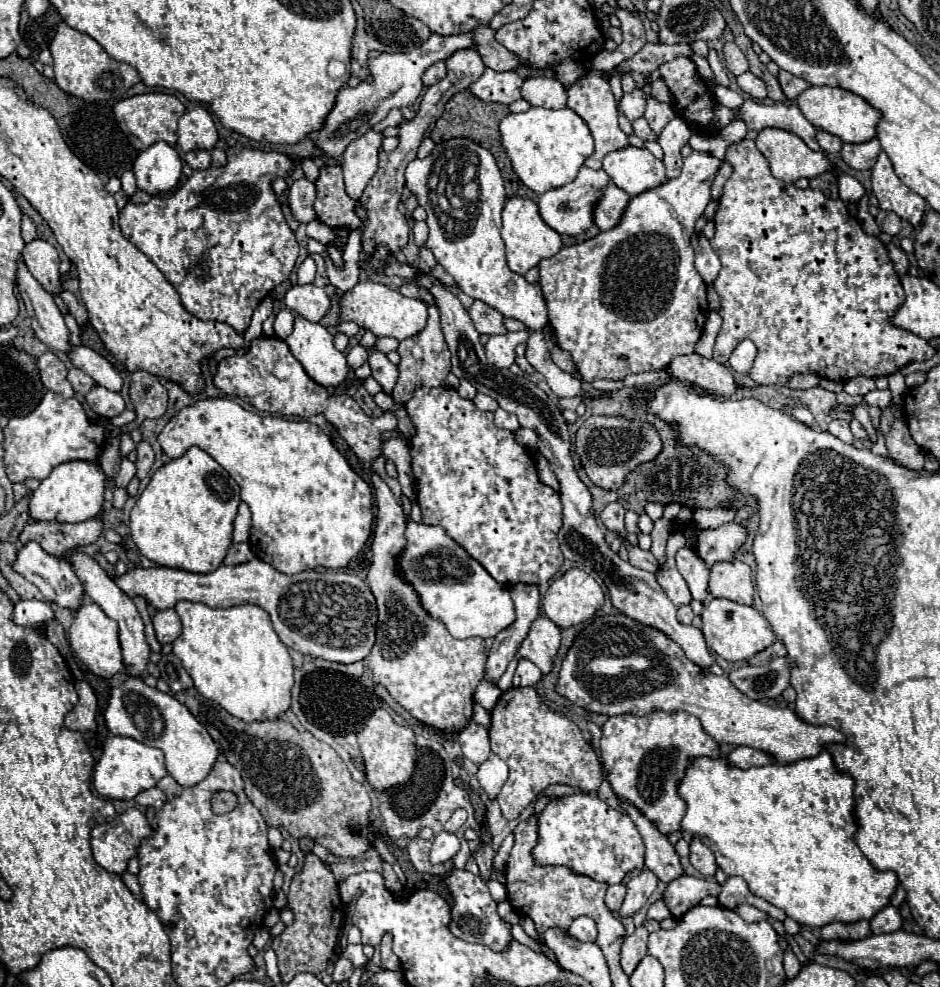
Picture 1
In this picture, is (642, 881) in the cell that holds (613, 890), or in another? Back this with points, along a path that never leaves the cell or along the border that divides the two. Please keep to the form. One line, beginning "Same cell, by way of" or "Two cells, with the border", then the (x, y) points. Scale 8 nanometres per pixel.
Two cells, with the border (619, 912), (620, 907), (622, 907), (622, 903), (624, 902), (627, 893), (626, 885)

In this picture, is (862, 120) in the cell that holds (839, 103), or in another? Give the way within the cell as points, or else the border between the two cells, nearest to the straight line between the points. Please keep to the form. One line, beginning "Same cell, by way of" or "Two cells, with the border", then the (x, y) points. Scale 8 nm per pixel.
Same cell, by way of (854, 110)

